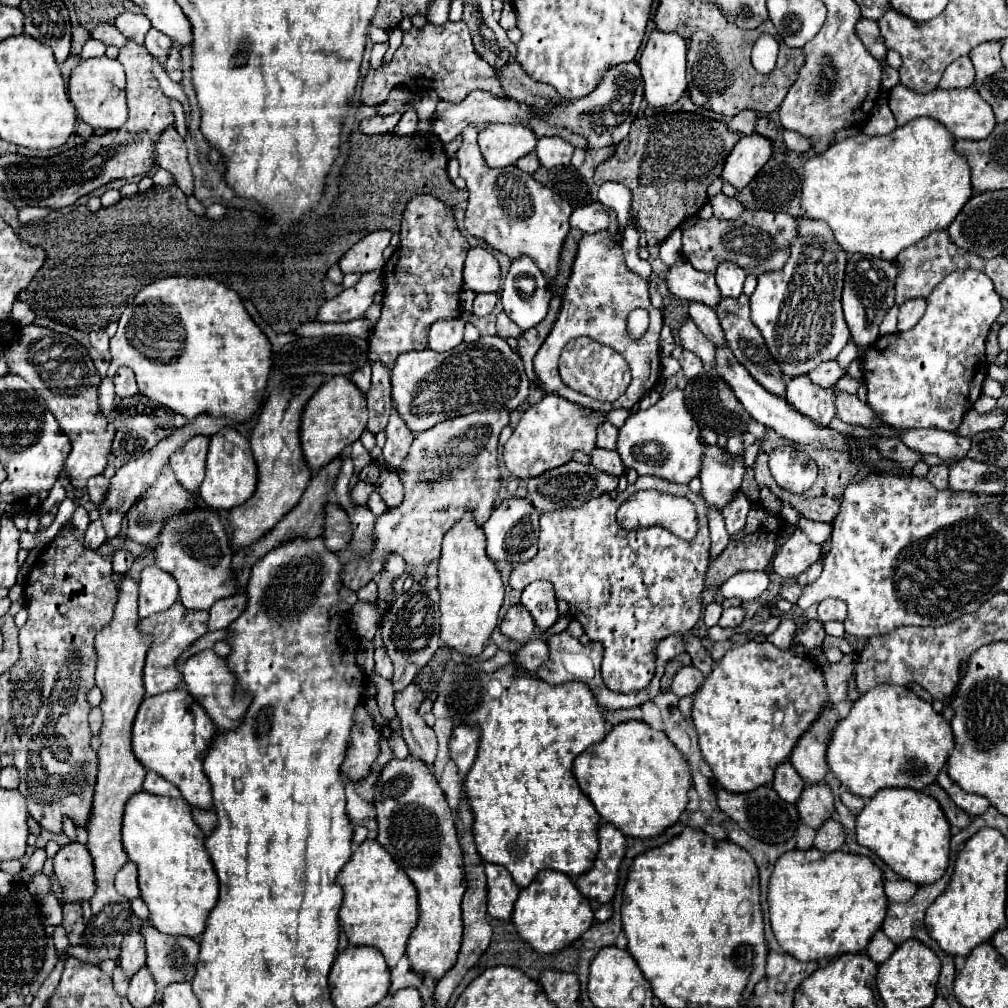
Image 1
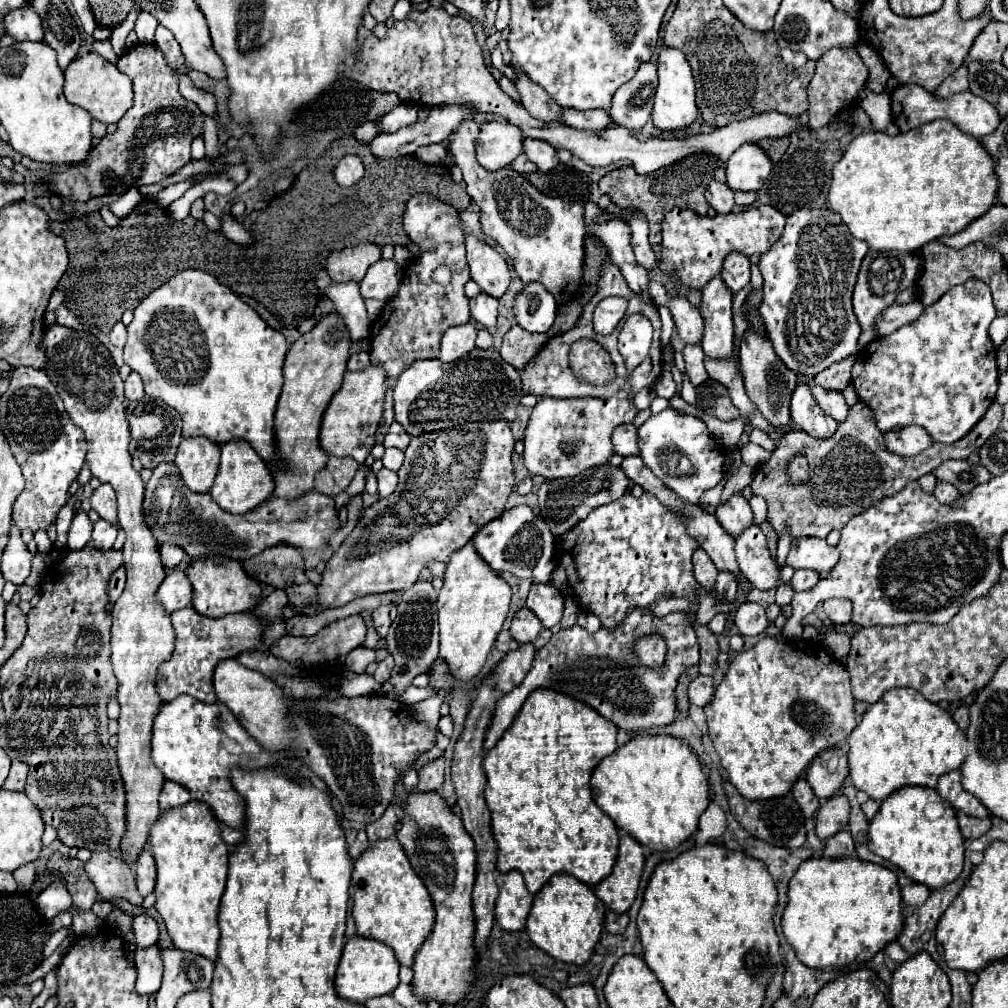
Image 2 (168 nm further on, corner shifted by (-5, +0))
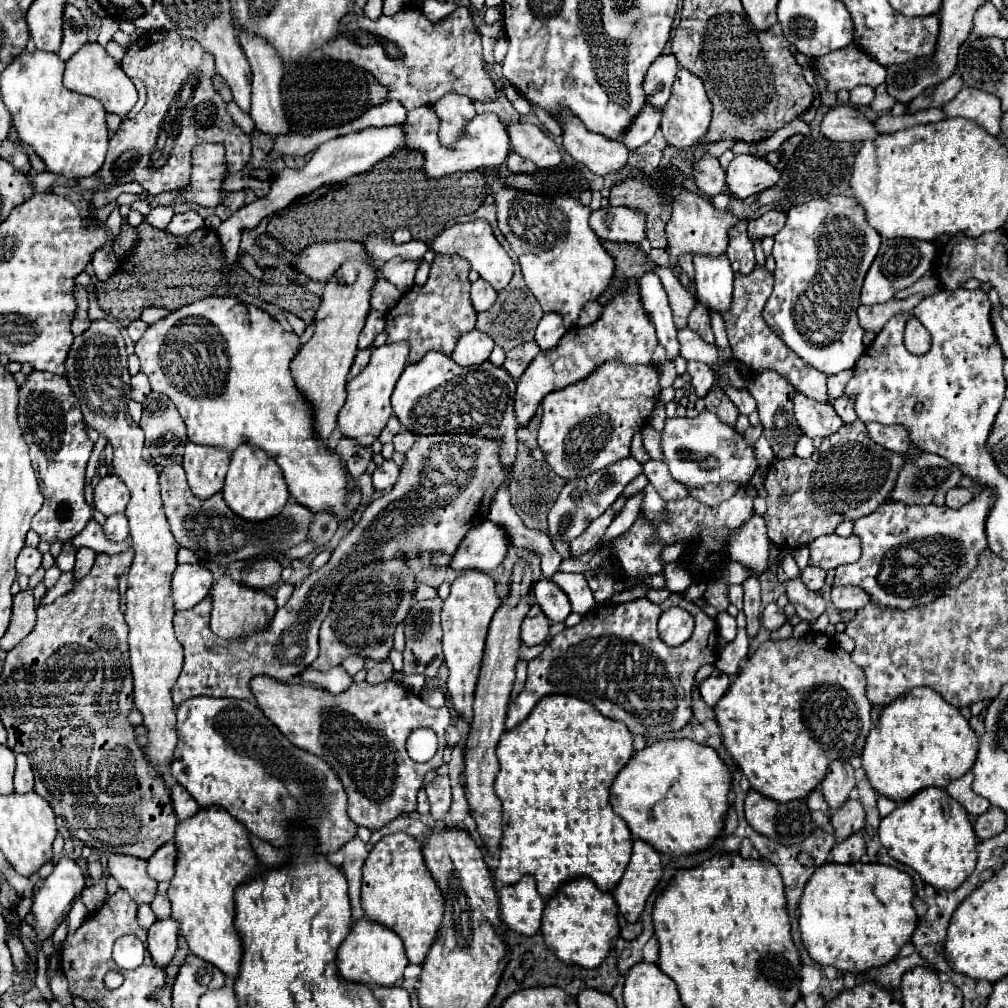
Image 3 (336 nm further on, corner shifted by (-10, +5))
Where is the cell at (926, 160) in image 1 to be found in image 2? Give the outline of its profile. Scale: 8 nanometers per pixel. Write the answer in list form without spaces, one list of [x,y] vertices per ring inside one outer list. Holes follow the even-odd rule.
[[[935,119],[909,133],[889,137],[887,133],[861,133],[833,165],[827,207],[841,215],[851,235],[865,241],[875,251],[917,251],[921,245],[943,235],[963,231],[973,219],[983,215],[997,197],[993,161],[977,139],[965,135],[947,119]]]

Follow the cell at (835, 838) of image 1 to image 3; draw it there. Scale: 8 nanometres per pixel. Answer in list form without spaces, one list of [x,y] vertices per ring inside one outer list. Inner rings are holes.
[[[852,834],[844,842],[838,842],[832,850],[832,858],[836,864],[850,864],[858,862],[866,854],[866,844],[860,834]]]

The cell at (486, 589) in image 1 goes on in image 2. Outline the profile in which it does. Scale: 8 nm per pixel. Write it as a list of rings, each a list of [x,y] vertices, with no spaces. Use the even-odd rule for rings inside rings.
[[[471,543],[451,555],[443,577],[443,587],[439,591],[437,609],[441,631],[441,657],[449,663],[449,669],[457,679],[469,681],[481,671],[503,627],[509,611],[509,601],[509,583],[503,581],[495,571],[491,571],[487,563],[483,563],[483,559],[479,559]]]

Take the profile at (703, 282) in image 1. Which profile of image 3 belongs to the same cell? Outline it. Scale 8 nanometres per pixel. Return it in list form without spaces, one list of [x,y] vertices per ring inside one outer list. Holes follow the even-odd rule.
[[[604,206],[590,214],[590,228],[602,240],[640,244],[646,236],[646,218],[636,210],[626,210],[626,206]]]

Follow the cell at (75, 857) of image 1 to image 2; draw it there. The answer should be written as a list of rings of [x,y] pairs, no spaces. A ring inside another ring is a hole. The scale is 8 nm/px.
[[[93,851],[91,859],[85,863],[85,873],[103,901],[123,897],[133,905],[143,903],[143,897],[137,893],[135,887],[133,869],[123,863],[119,855],[107,851]]]

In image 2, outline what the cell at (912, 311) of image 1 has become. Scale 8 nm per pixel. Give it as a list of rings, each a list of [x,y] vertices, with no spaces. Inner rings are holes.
[[[911,301],[911,303],[905,303],[905,305],[895,305],[893,303],[879,317],[879,321],[877,321],[877,335],[879,337],[891,335],[899,327],[903,327],[907,323],[913,323],[921,313],[923,313],[923,305],[919,301]]]

